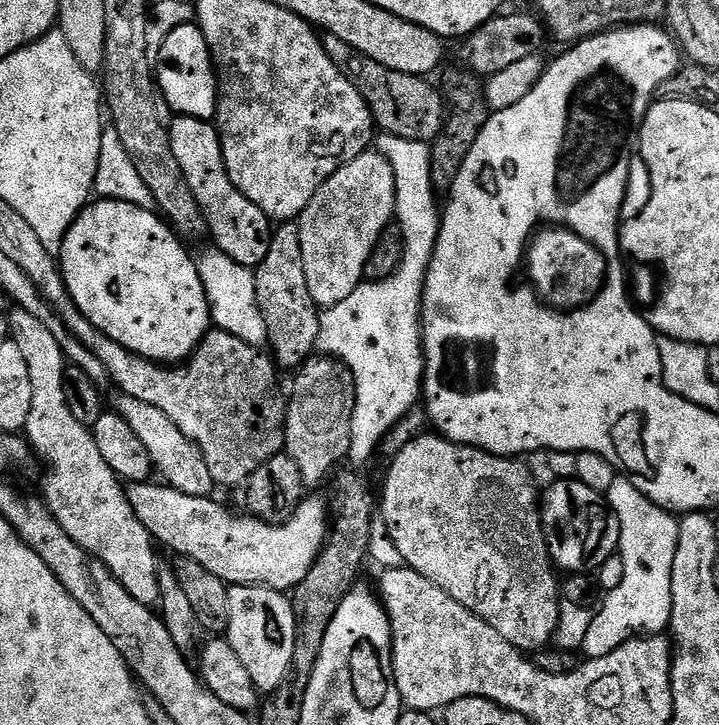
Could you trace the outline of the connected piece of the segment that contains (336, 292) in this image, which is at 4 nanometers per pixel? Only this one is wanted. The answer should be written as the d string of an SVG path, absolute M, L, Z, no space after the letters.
M369 150L346 162L314 194L310 206L298 217L302 238L302 266L306 266L306 286L310 286L310 298L321 309L332 308L338 302L350 298L365 279L364 267L380 240L380 235L391 225L396 211L396 187L394 170L381 152Z

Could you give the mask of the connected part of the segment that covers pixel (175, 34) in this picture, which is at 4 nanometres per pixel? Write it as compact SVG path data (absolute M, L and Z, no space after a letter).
M186 22L174 30L162 42L154 60L154 79L163 103L173 108L173 113L211 121L216 115L216 68L212 64L212 52L199 23Z

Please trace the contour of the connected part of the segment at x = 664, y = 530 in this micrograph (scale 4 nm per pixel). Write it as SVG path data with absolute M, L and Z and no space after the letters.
M618 478L614 486L606 494L608 507L618 518L620 527L620 546L618 554L622 558L624 573L622 582L613 592L607 593L603 598L604 605L599 606L595 613L590 630L587 631L586 640L582 649L587 659L602 658L627 640L645 634L660 634L672 623L672 571L674 570L674 554L678 550L678 530L680 529L677 517L665 508L659 508L650 498L646 498L636 489L634 482Z

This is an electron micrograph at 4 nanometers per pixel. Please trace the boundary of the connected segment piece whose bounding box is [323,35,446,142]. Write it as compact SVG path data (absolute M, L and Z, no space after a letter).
M330 35L323 37L326 54L346 74L346 78L362 94L366 106L372 115L372 123L381 133L389 132L398 138L423 140L431 142L444 130L446 119L446 101L441 89L436 88L425 77L398 74L398 70L390 70L382 66L382 62L374 62L374 58L366 58L354 46L342 42L342 38Z

